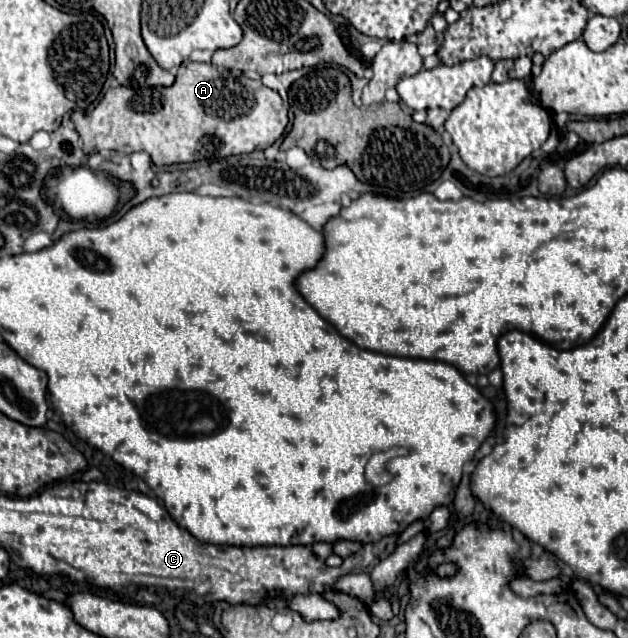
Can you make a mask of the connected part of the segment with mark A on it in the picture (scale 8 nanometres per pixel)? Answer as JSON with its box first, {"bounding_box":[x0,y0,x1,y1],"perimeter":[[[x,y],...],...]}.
{"bounding_box":[72,60,288,166],"perimeter":[[[186,60],[180,68],[178,68],[178,74],[176,74],[176,82],[168,88],[164,86],[158,86],[158,88],[144,88],[144,90],[132,90],[132,88],[124,88],[124,86],[116,86],[116,88],[110,88],[104,98],[100,100],[100,104],[90,110],[90,112],[74,112],[72,114],[72,122],[84,142],[84,152],[86,154],[92,154],[92,152],[102,152],[102,150],[118,150],[122,154],[132,154],[132,152],[148,152],[152,162],[156,166],[170,166],[170,164],[180,164],[180,162],[196,162],[196,160],[218,160],[218,158],[226,158],[226,156],[232,156],[232,154],[248,154],[248,152],[254,152],[254,150],[266,150],[268,146],[272,146],[286,130],[288,126],[288,114],[282,106],[282,98],[276,90],[270,90],[266,88],[260,80],[250,80],[250,78],[234,78],[232,74],[222,74],[216,66],[212,64],[204,64],[204,62],[190,62]]]}

